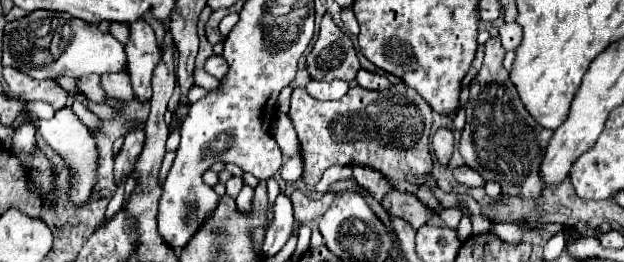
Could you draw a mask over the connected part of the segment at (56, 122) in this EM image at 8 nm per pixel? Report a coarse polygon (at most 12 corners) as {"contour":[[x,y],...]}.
{"contour":[[72,106],[34,118],[70,166],[70,204],[80,210],[98,182],[94,134]]}

